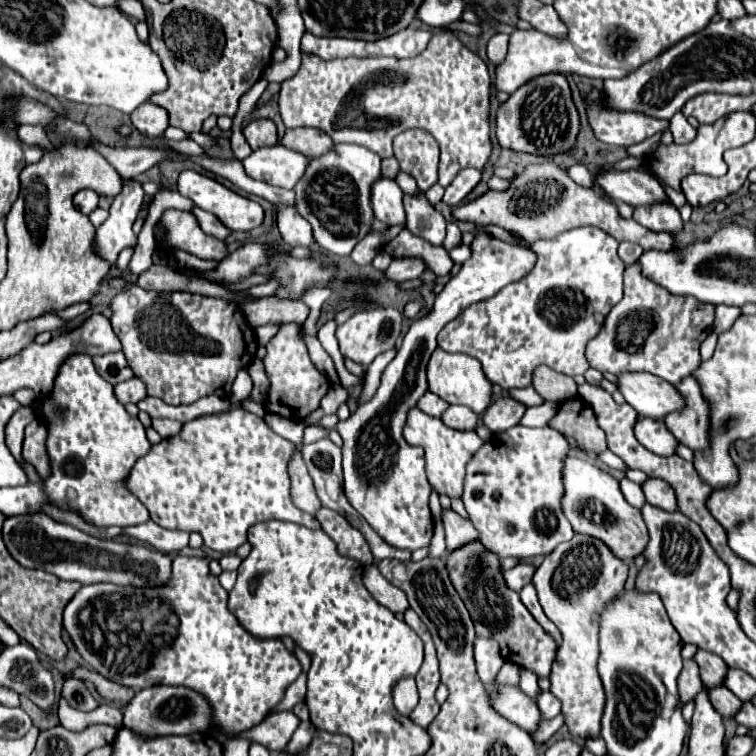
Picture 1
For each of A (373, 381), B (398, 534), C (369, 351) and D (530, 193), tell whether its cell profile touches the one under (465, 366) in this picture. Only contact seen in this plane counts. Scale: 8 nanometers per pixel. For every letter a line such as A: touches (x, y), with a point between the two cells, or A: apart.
A: apart
B: touches (426, 368)
C: apart
D: apart

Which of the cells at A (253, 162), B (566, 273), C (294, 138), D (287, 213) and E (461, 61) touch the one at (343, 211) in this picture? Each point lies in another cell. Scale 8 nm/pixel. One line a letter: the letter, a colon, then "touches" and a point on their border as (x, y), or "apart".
A: touches (302, 175)
B: apart
C: touches (324, 153)
D: touches (307, 221)
E: touches (361, 145)

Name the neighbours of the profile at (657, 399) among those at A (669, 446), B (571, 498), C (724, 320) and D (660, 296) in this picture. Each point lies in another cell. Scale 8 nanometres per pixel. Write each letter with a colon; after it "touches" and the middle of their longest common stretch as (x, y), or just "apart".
A: touches (650, 418)
B: apart
C: apart
D: touches (649, 373)

